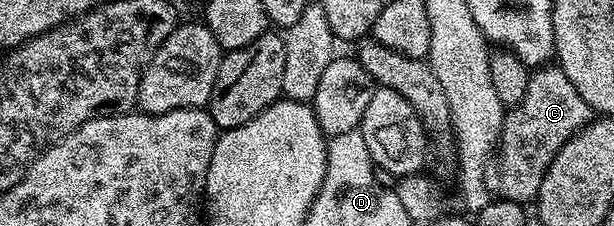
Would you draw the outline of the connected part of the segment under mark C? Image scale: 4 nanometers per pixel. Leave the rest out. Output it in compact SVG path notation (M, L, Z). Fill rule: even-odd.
M557 65L536 68L529 76L523 101L519 101L519 105L505 116L499 144L501 172L497 175L497 187L495 183L496 194L522 205L528 204L528 199L529 202L536 200L543 177L561 146L576 131L582 131L594 115L595 112L571 85L561 68Z

